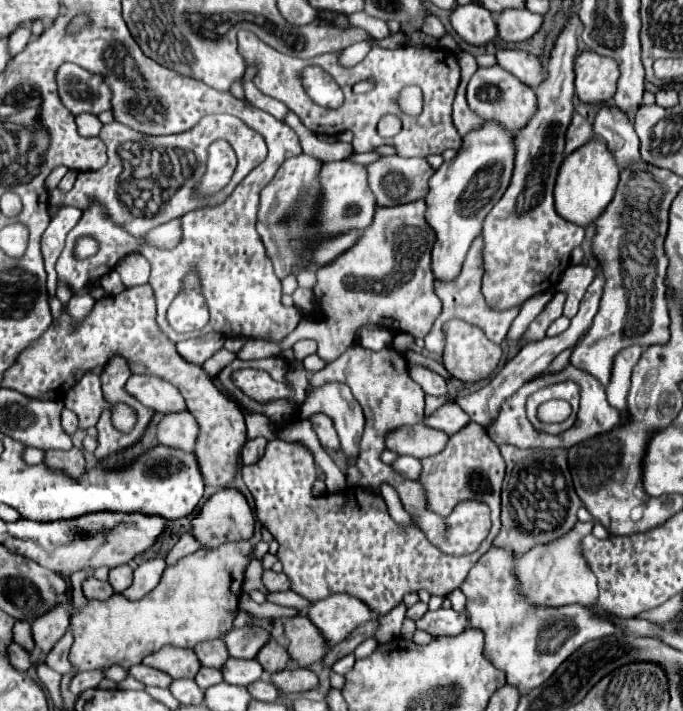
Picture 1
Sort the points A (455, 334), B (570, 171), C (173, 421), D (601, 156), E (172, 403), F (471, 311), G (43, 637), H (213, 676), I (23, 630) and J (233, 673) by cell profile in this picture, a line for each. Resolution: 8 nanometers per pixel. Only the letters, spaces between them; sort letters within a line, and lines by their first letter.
A
B D
C
E
F
G
H
I
J

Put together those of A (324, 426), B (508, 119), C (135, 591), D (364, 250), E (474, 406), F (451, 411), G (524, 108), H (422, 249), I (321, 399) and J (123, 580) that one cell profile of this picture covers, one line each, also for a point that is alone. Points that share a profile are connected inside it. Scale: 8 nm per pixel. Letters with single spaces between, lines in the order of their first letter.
A
B G
C
D H
E
F
I
J

